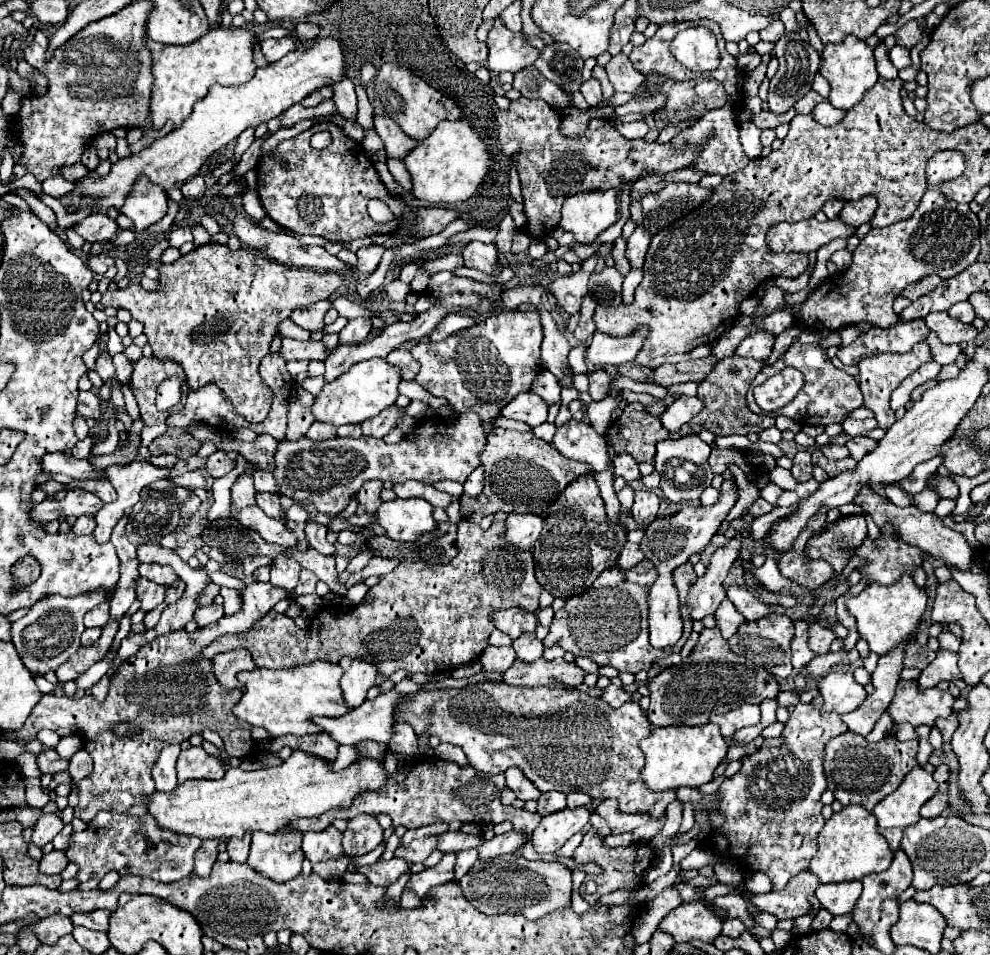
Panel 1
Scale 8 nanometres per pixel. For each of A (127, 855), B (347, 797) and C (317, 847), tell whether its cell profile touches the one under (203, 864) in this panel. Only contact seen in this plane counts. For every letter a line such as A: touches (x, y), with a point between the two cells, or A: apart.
A: touches (193, 856)
B: touches (210, 838)
C: apart

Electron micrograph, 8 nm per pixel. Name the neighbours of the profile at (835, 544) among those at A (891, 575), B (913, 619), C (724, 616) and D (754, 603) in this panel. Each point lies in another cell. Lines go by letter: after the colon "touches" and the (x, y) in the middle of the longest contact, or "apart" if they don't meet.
A: touches (860, 546)
B: apart
C: apart
D: apart

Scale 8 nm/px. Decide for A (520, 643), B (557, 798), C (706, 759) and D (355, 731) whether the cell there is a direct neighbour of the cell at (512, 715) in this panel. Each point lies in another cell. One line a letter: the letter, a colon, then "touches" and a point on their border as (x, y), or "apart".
A: apart
B: touches (555, 790)
C: touches (644, 764)
D: touches (398, 708)

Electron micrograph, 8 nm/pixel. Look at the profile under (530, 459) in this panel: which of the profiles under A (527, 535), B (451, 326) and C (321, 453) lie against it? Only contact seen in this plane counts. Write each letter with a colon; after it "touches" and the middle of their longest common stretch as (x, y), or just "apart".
A: touches (524, 513)
B: apart
C: touches (482, 450)

